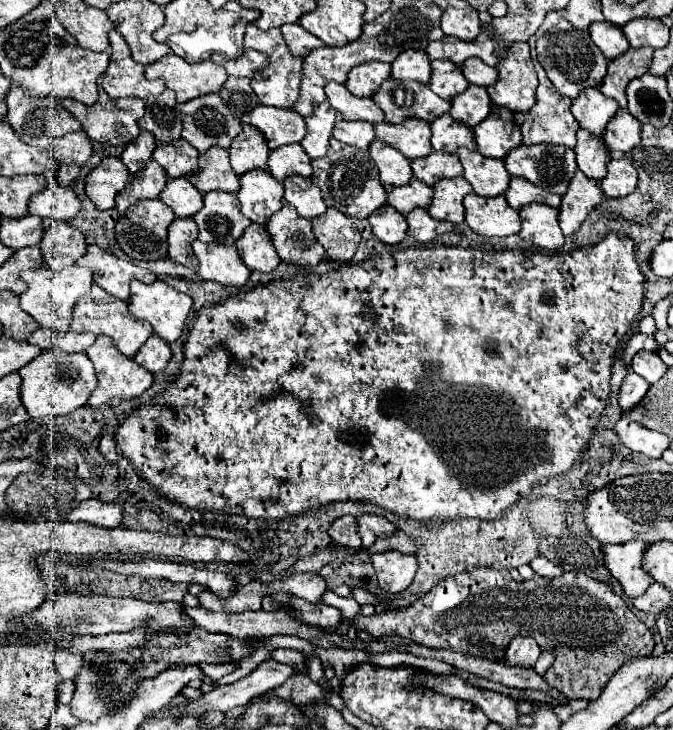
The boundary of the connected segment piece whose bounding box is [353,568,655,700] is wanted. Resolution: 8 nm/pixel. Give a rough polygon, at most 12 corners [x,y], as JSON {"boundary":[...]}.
{"boundary":[[469,570],[353,626],[479,656],[531,636],[595,700],[651,630],[611,582]]}

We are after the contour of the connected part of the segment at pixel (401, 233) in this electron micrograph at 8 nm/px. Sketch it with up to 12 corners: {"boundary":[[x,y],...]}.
{"boundary":[[385,204],[369,216],[373,232],[385,244],[399,244],[407,220]]}

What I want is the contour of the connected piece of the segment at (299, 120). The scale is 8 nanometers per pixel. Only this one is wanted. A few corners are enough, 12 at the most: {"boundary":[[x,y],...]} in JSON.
{"boundary":[[259,104],[241,120],[261,130],[271,150],[305,136],[293,108]]}

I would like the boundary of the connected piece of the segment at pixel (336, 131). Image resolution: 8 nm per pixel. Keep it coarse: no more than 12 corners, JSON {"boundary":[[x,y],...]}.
{"boundary":[[337,120],[333,138],[367,150],[375,140],[369,122]]}

